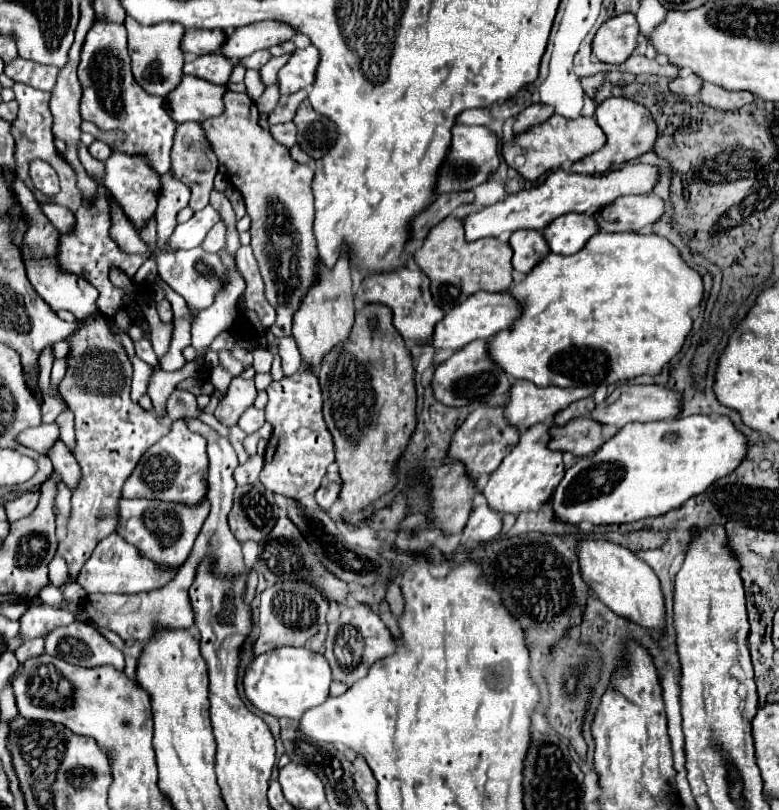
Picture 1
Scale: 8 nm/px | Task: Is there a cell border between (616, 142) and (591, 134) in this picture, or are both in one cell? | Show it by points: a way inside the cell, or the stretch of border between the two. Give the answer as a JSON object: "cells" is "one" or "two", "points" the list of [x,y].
{"cells":"two","points":[[590,155],[595,153],[595,151],[599,151],[606,143],[605,132],[599,127],[597,120],[594,118]]}

